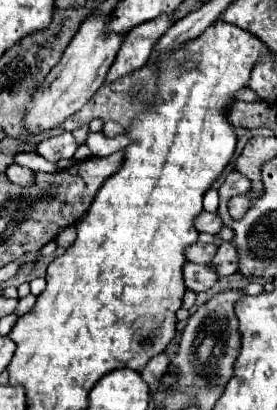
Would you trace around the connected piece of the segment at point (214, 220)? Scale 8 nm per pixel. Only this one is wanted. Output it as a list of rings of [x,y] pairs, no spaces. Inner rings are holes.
[[[201,212],[197,218],[195,218],[195,228],[197,232],[207,232],[207,234],[217,234],[223,224],[221,224],[221,218],[217,214],[211,214],[211,212]]]

